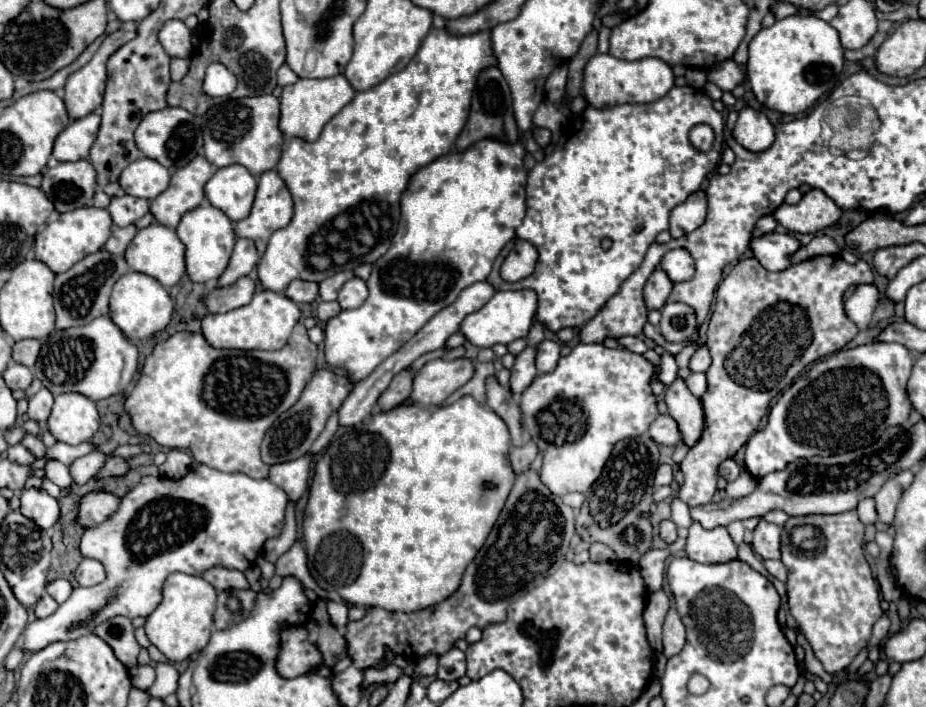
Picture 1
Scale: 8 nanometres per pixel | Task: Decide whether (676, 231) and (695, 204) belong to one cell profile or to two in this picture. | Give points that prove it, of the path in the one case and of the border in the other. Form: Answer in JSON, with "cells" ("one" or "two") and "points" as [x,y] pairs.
{"cells":"one","points":[[673,225]]}

